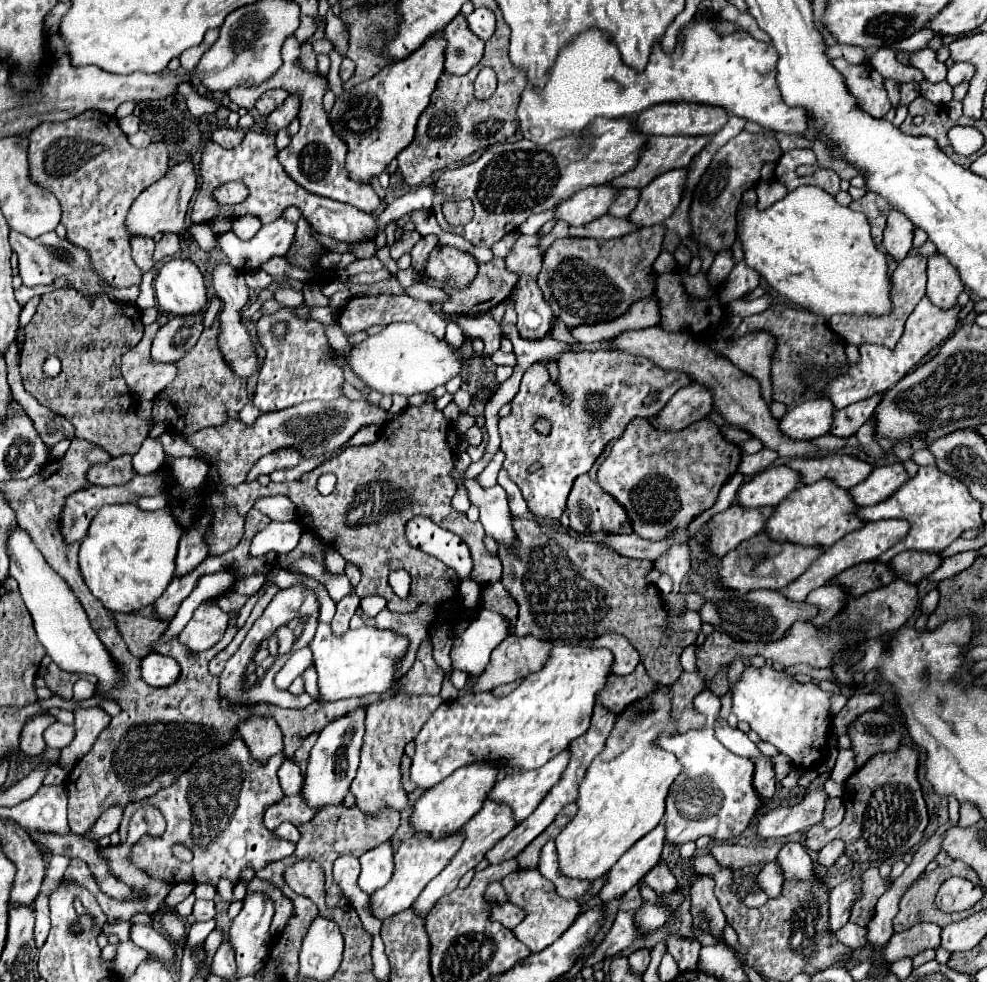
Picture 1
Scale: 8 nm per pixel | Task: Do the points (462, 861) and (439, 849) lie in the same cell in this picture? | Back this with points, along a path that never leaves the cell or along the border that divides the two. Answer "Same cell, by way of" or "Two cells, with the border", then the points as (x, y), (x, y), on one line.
Two cells, with the border (412, 907), (420, 893), (428, 886), (428, 883), (433, 881), (436, 875), (439, 875), (446, 868), (452, 857), (462, 847), (465, 834), (461, 830)

